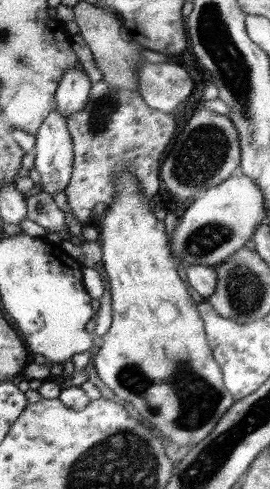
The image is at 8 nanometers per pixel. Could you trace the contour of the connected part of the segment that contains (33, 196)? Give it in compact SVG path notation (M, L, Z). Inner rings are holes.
M36 190L26 197L27 219L46 229L49 233L58 233L62 240L68 240L70 232L66 226L66 216L47 193Z

